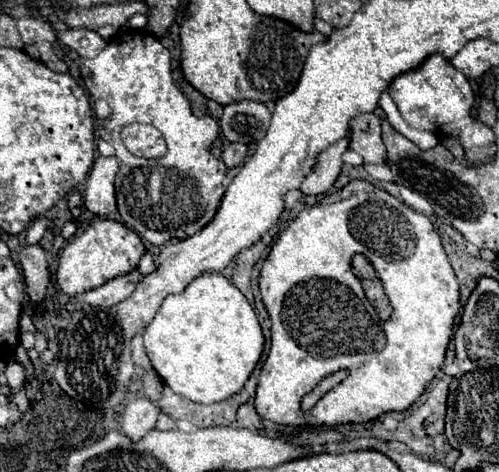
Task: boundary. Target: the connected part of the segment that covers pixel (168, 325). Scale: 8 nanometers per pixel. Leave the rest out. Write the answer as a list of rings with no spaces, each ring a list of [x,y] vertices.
[[[205,272],[193,278],[179,294],[167,296],[155,318],[143,330],[145,352],[163,382],[181,398],[197,404],[223,402],[237,394],[255,369],[263,352],[263,334],[247,298],[221,274]]]

